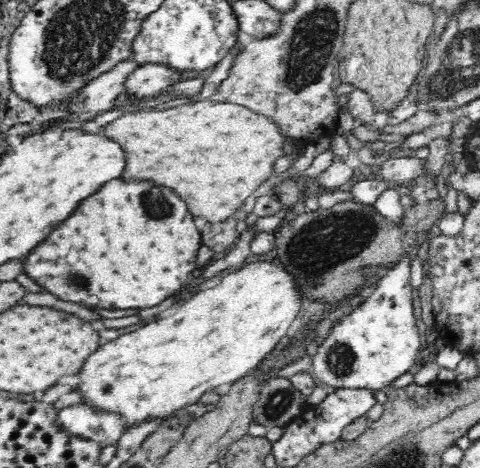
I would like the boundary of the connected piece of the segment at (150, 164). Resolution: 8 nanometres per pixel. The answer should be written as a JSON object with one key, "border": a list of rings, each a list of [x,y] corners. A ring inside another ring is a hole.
{"border":[[[209,99],[202,101],[183,101],[176,102],[163,107],[150,108],[148,110],[136,111],[136,112],[124,112],[124,115],[118,119],[114,119],[113,122],[107,124],[102,128],[102,132],[107,138],[118,138],[115,142],[122,142],[122,146],[126,146],[126,154],[128,154],[128,166],[126,166],[126,174],[122,178],[126,180],[154,180],[158,184],[164,184],[164,186],[170,186],[174,190],[178,190],[178,194],[182,194],[182,198],[186,198],[188,206],[190,206],[190,212],[194,216],[204,216],[205,222],[218,223],[226,222],[228,218],[233,218],[234,212],[246,202],[246,198],[250,198],[252,194],[262,186],[263,182],[266,182],[272,174],[276,172],[276,160],[280,157],[285,157],[290,152],[290,146],[292,140],[283,134],[281,126],[273,116],[266,116],[259,114],[258,111],[250,109],[244,105],[238,103],[229,102],[214,102]]]}

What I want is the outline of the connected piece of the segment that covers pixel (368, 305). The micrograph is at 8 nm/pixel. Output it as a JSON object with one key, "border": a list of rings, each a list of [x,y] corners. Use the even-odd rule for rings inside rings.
{"border":[[[404,252],[402,260],[376,282],[366,300],[354,308],[352,314],[344,316],[320,344],[312,356],[312,373],[318,384],[335,389],[368,389],[376,393],[384,391],[416,364],[422,344],[412,309],[410,254]]]}

